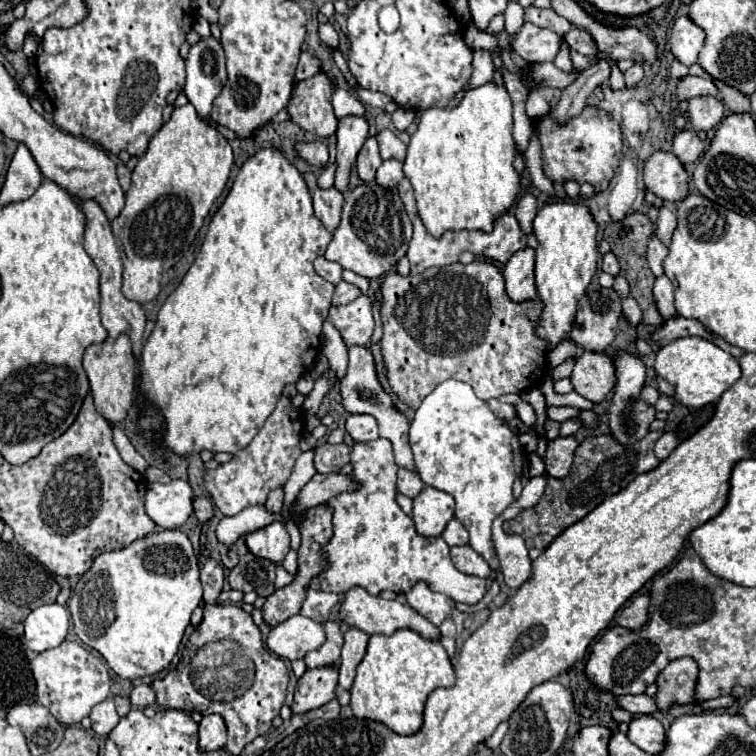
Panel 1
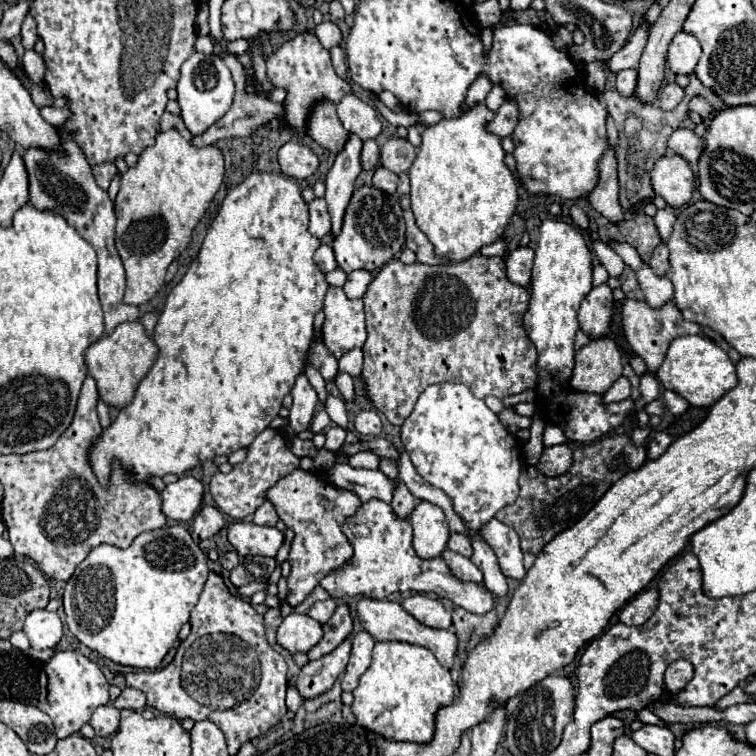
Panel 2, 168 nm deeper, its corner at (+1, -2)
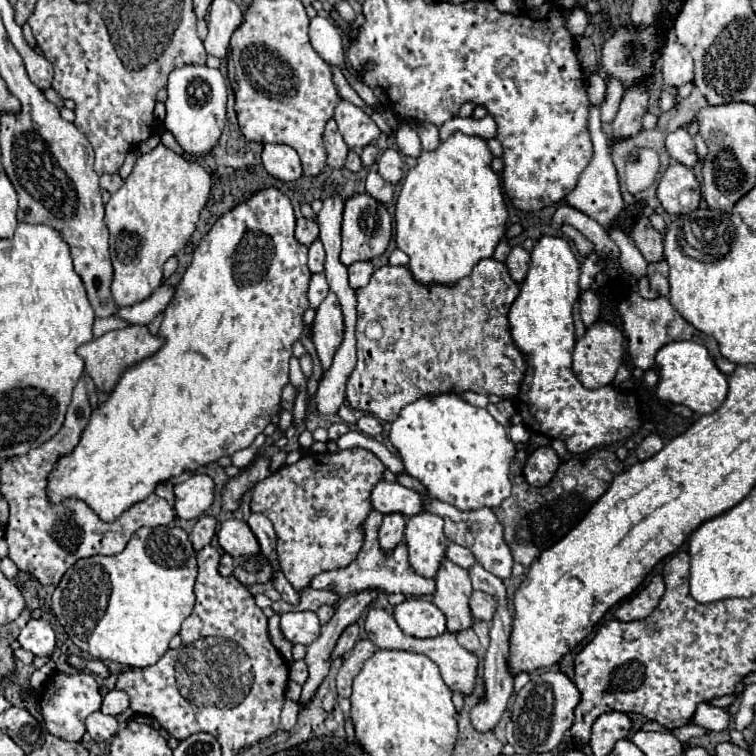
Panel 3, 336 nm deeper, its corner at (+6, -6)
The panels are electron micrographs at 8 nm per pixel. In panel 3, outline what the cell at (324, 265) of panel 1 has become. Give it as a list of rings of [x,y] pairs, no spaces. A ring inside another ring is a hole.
[[[316,240],[310,244],[310,254],[308,254],[308,268],[312,274],[324,272],[324,248],[322,242]]]

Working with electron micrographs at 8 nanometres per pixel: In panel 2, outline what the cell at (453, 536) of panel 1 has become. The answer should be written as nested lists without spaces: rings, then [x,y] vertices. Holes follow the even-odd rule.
[[[451,532],[447,548],[453,550],[453,552],[457,552],[457,554],[461,554],[461,556],[467,556],[467,558],[471,558],[471,554],[473,554],[469,538],[463,536],[463,534],[457,534],[457,532]]]

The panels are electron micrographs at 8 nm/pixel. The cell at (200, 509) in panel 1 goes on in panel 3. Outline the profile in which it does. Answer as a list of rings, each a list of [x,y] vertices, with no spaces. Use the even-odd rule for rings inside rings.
[[[206,514],[200,516],[190,532],[190,540],[194,544],[194,550],[202,550],[204,546],[208,546],[210,540],[214,538],[214,534],[216,534],[216,518],[206,516]]]

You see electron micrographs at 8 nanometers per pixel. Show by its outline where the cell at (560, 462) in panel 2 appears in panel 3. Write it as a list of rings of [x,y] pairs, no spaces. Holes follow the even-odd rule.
[[[542,446],[528,456],[524,466],[524,476],[530,486],[542,488],[554,478],[554,472],[558,472],[560,464],[562,460],[558,458],[558,454],[550,446]]]

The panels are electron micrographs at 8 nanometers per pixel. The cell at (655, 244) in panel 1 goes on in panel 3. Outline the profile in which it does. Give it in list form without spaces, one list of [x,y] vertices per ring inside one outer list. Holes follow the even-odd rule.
[[[666,260],[660,262],[652,262],[648,264],[648,272],[646,272],[650,286],[660,294],[660,296],[668,296],[668,264]]]

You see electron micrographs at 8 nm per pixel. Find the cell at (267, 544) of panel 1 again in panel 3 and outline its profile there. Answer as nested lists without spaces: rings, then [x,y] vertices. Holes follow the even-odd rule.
[[[226,520],[220,530],[218,530],[218,542],[220,546],[232,556],[254,556],[260,552],[258,548],[258,540],[254,536],[254,532],[250,530],[250,526],[244,520]]]

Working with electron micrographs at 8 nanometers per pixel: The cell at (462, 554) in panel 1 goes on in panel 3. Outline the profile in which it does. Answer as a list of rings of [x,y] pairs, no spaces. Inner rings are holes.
[[[444,558],[440,570],[436,572],[434,604],[446,616],[448,632],[460,632],[470,628],[472,624],[472,614],[468,608],[470,594],[472,594],[472,584],[468,570],[458,568],[458,564]]]

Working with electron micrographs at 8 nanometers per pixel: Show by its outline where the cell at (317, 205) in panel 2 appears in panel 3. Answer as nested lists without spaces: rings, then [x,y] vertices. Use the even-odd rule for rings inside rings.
[[[304,216],[298,218],[296,222],[296,240],[310,246],[316,238],[318,238],[320,230],[318,230],[318,222],[316,220],[306,220]]]

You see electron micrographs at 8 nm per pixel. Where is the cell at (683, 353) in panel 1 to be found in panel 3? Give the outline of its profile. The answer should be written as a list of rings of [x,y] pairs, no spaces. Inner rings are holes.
[[[688,340],[688,342],[670,342],[662,346],[656,354],[654,370],[658,374],[658,384],[654,388],[654,394],[660,400],[684,404],[698,414],[712,414],[728,394],[726,374],[716,368],[706,346],[700,342]]]

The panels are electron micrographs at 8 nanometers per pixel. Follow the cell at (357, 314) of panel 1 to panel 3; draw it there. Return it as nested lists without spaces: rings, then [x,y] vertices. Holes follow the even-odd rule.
[[[328,292],[324,302],[318,306],[312,324],[312,342],[316,346],[316,354],[322,364],[322,370],[330,368],[338,344],[342,344],[342,332],[344,332],[342,308],[334,292]]]

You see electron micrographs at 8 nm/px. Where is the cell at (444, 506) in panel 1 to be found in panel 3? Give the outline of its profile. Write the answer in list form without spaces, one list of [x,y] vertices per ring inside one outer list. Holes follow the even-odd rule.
[[[420,512],[406,522],[406,544],[412,568],[426,578],[434,578],[444,558],[448,538],[442,530],[444,520],[430,512]]]

